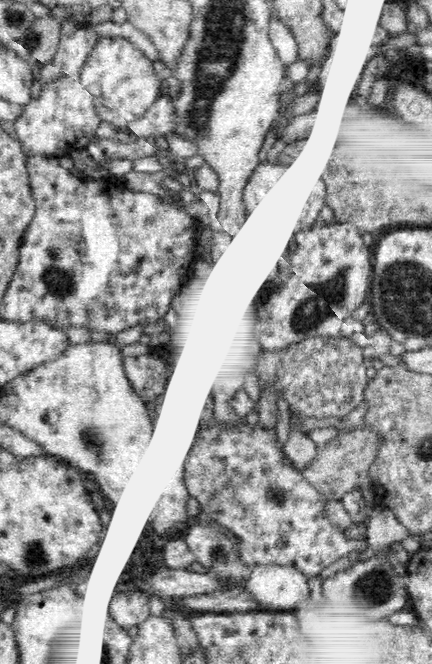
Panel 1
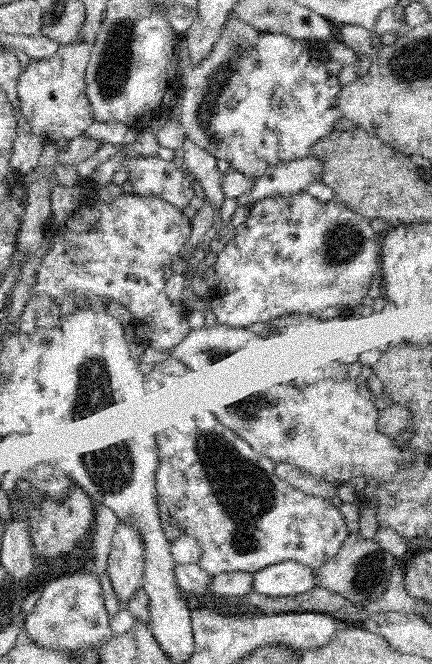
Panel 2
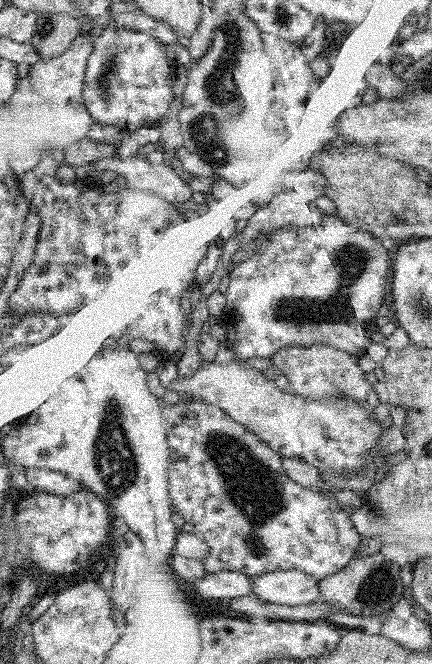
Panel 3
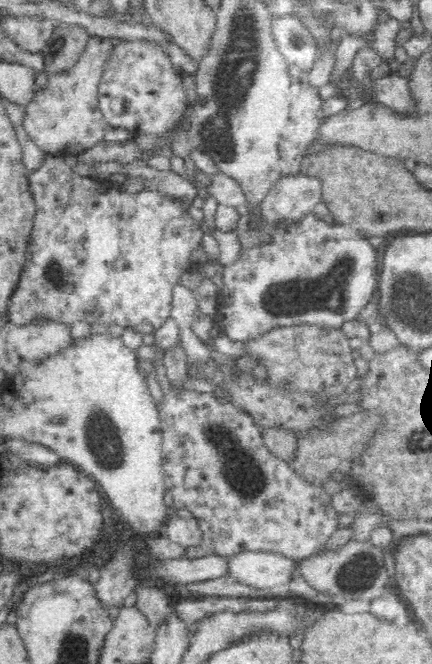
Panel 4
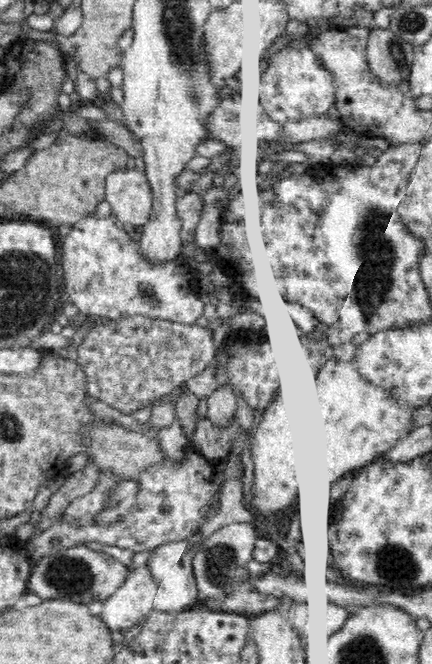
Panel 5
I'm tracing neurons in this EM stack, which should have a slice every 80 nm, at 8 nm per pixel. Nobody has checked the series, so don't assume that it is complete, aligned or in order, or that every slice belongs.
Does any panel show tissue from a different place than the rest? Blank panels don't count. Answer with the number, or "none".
none

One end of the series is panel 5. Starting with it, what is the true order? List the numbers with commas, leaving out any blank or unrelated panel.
5, 1, 4, 3, 2

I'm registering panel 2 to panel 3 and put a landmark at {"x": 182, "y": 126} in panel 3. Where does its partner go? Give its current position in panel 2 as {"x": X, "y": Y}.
{"x": 187, "y": 116}

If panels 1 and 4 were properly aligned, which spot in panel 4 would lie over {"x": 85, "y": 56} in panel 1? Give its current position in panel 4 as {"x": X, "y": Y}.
{"x": 111, "y": 70}

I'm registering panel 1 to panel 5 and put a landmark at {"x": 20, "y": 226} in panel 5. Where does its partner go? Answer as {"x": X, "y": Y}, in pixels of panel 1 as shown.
{"x": 405, "y": 232}

